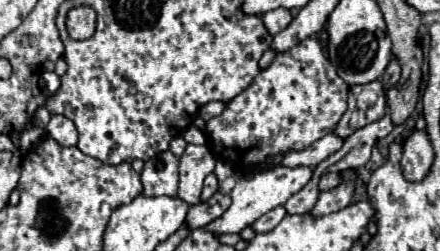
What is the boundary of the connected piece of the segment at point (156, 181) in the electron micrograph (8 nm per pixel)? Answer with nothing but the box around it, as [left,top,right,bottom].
[141,151,179,197]

